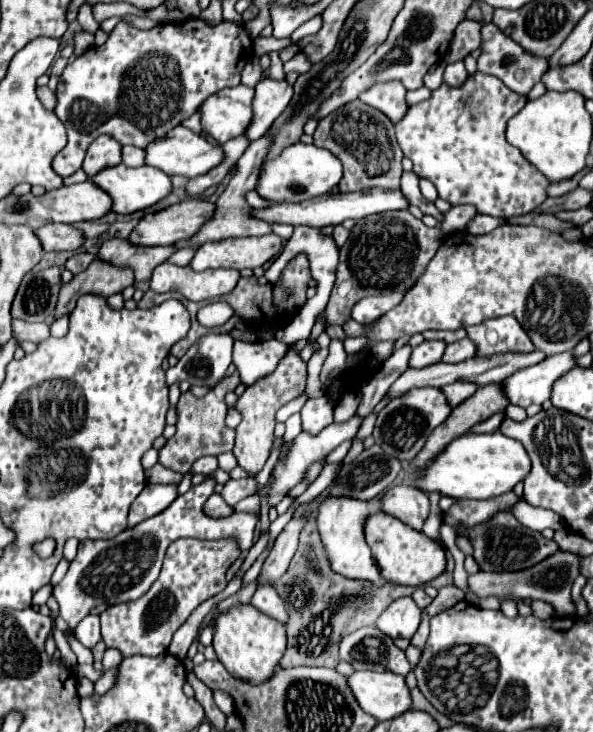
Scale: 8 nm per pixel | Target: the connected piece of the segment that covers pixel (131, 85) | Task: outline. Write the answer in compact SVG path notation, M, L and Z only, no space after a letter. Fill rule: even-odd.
M186 19L180 25L160 23L150 31L140 31L128 23L116 25L106 45L88 49L84 55L68 63L60 75L56 89L60 109L68 109L68 113L72 113L80 125L88 125L88 129L68 129L68 145L56 155L52 167L60 177L68 177L78 171L82 167L88 145L100 133L114 137L122 145L146 149L152 141L164 137L164 133L172 131L184 119L194 115L210 95L224 87L238 85L242 67L250 61L250 57L252 39L248 31L234 21L222 21L220 25L210 27L202 19Z

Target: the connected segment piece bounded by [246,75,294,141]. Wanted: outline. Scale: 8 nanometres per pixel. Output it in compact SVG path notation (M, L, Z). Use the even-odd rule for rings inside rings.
M266 75L256 85L256 101L254 101L254 119L248 127L246 137L250 141L256 141L256 137L262 137L270 125L282 115L282 111L288 107L290 99L294 95L294 87L282 79L276 81L270 75Z

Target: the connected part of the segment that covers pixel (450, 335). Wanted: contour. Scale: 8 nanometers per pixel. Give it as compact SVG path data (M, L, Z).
M456 329L456 331L424 331L422 335L424 335L424 339L442 339L446 343L452 343L452 341L458 341L458 339L466 337L466 331L464 329Z

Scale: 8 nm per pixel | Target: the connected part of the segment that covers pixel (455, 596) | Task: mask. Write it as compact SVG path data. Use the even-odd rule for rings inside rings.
M446 585L446 587L442 587L442 589L438 591L438 597L430 603L430 607L426 607L426 613L428 613L430 617L434 617L436 613L454 607L454 605L456 605L458 601L462 601L462 599L464 599L464 593L462 593L458 587Z

